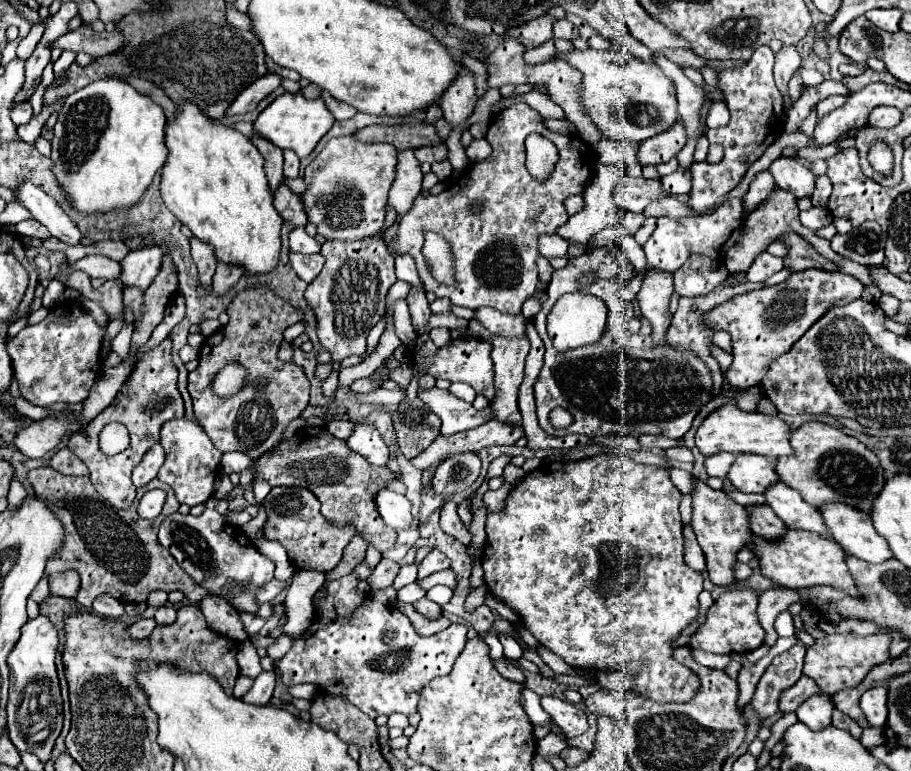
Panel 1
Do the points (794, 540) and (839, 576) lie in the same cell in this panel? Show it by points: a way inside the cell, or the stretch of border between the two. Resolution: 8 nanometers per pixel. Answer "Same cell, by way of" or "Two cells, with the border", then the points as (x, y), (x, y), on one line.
Same cell, by way of (812, 549)

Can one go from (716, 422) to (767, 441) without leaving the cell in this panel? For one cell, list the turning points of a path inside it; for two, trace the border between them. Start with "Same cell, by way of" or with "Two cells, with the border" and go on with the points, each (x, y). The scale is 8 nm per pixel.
Same cell, by way of (741, 428)

